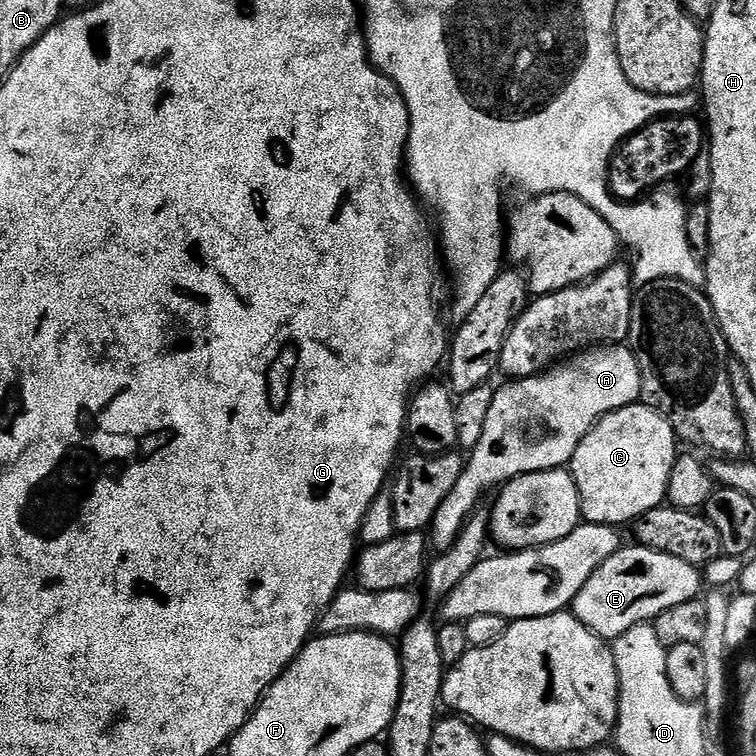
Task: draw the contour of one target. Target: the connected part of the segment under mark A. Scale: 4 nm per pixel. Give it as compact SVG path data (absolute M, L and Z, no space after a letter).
M605 344L575 353L563 362L556 362L537 376L526 376L504 382L501 388L494 391L494 402L490 402L490 414L486 414L486 426L482 436L478 438L478 446L467 453L464 469L458 478L458 486L446 494L446 502L438 506L438 514L433 518L430 528L430 540L437 549L449 548L460 527L477 507L480 495L487 488L499 489L509 480L525 476L531 472L551 472L571 465L574 450L582 442L582 438L600 421L601 416L610 414L627 404L637 403L640 395L640 367L631 348L624 344Z

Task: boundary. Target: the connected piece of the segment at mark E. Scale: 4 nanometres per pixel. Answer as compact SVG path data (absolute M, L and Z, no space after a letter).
M621 547L619 552L606 558L606 562L590 574L586 586L578 590L570 605L576 619L609 642L634 626L655 621L662 610L670 610L670 606L678 606L678 602L690 602L701 595L702 572L697 565L674 558L668 552L631 547Z

